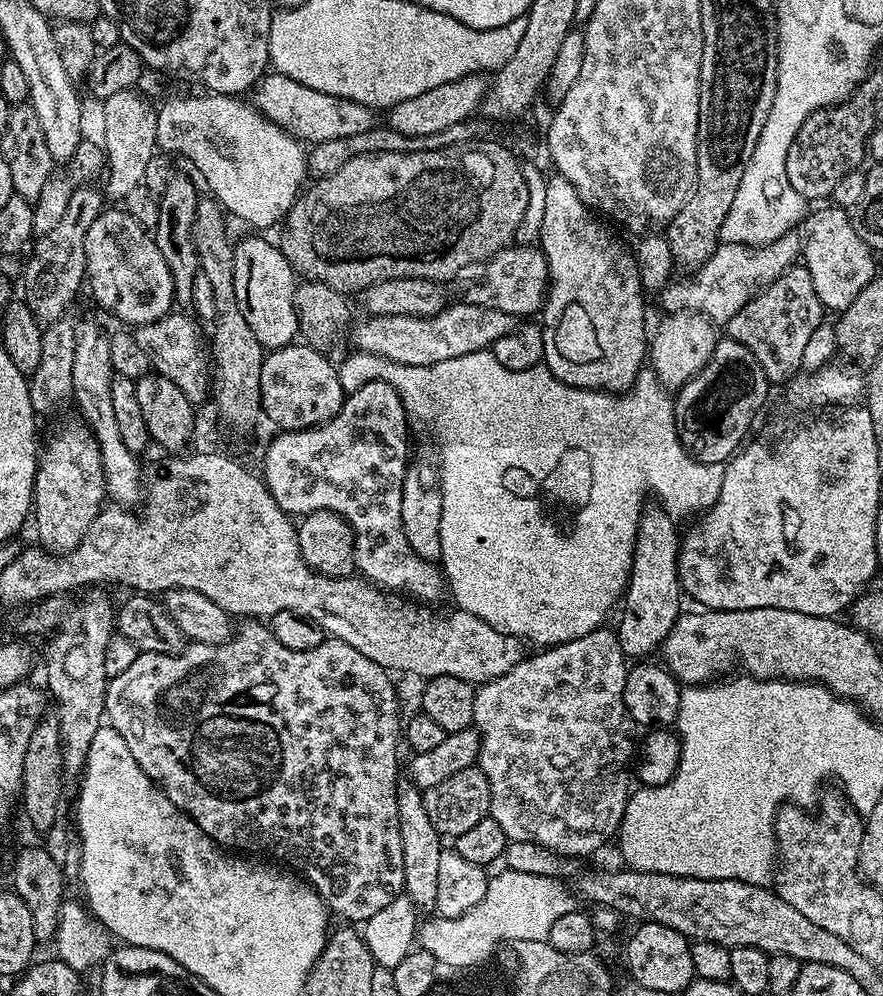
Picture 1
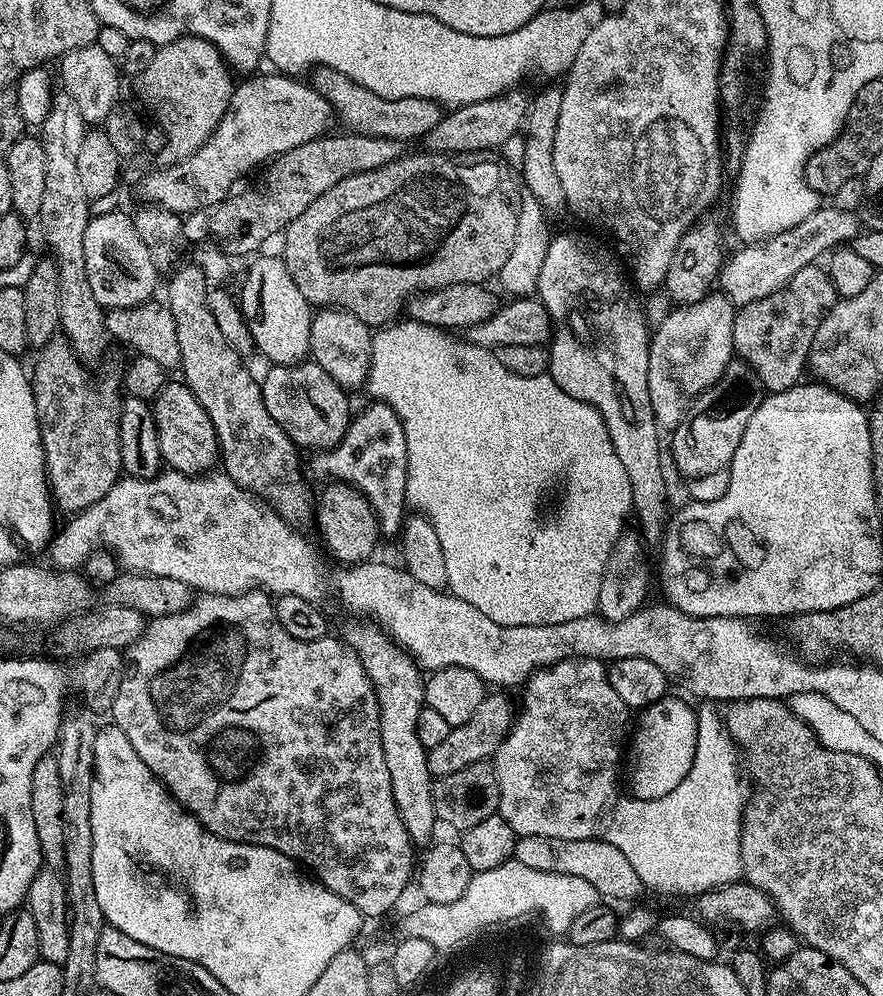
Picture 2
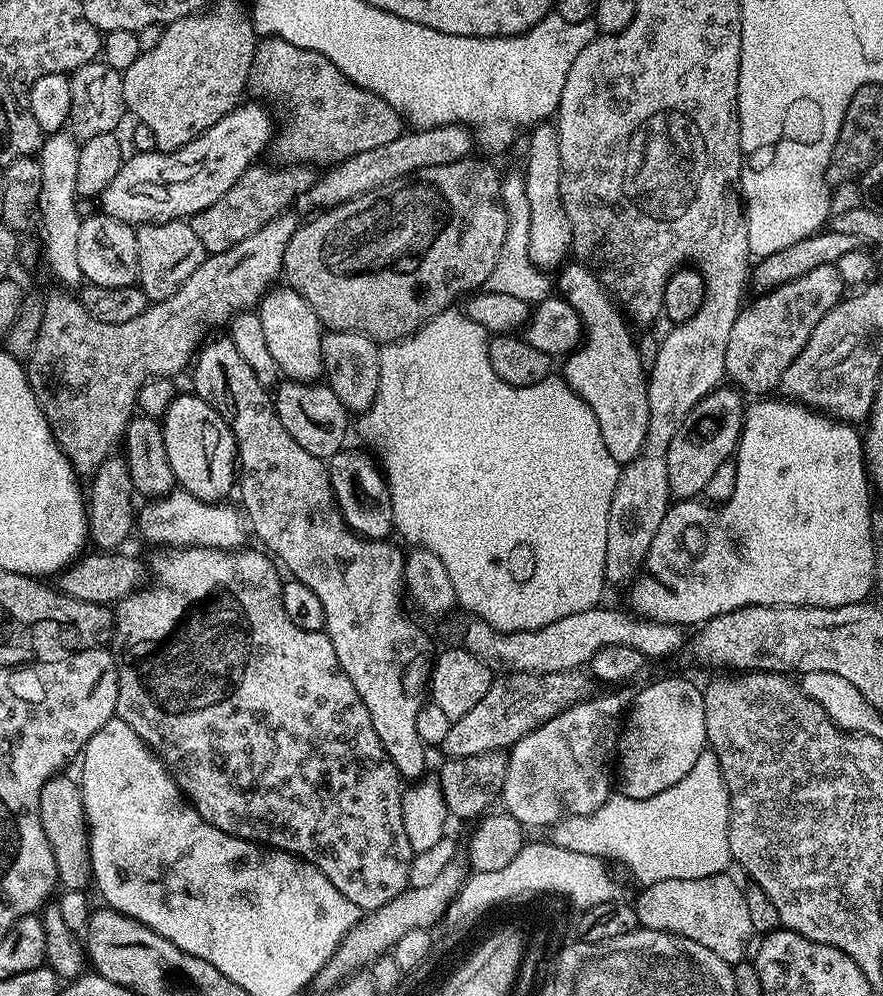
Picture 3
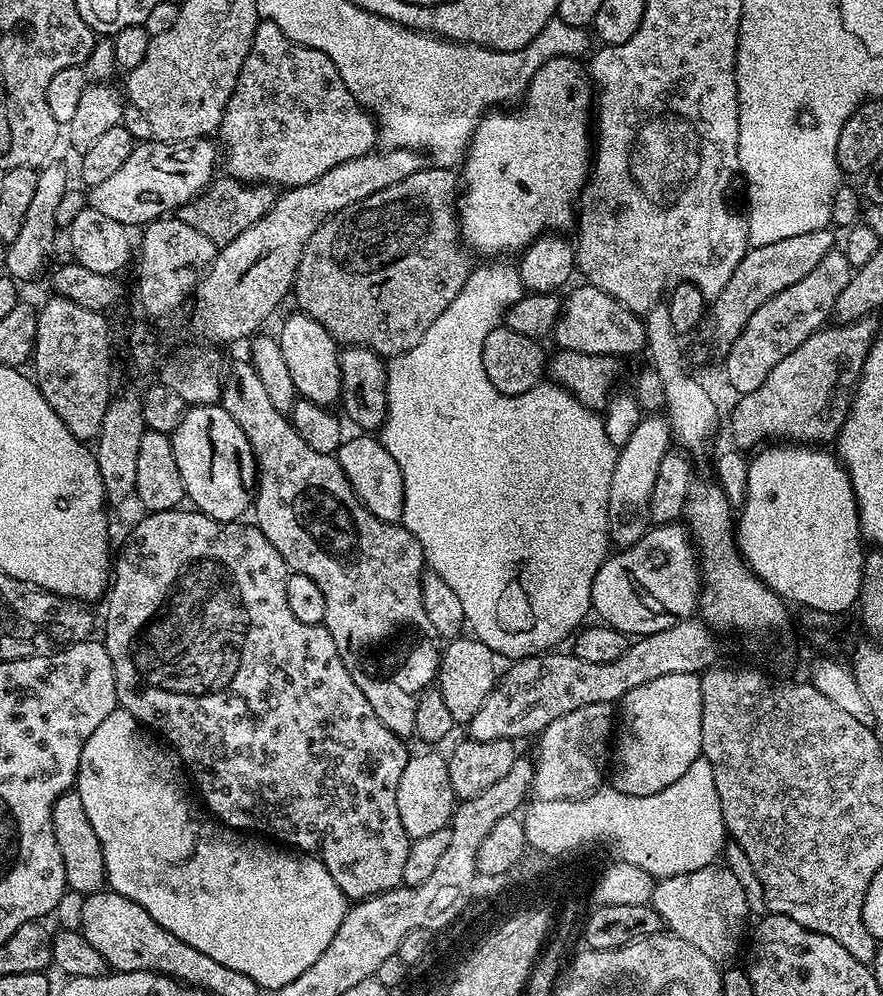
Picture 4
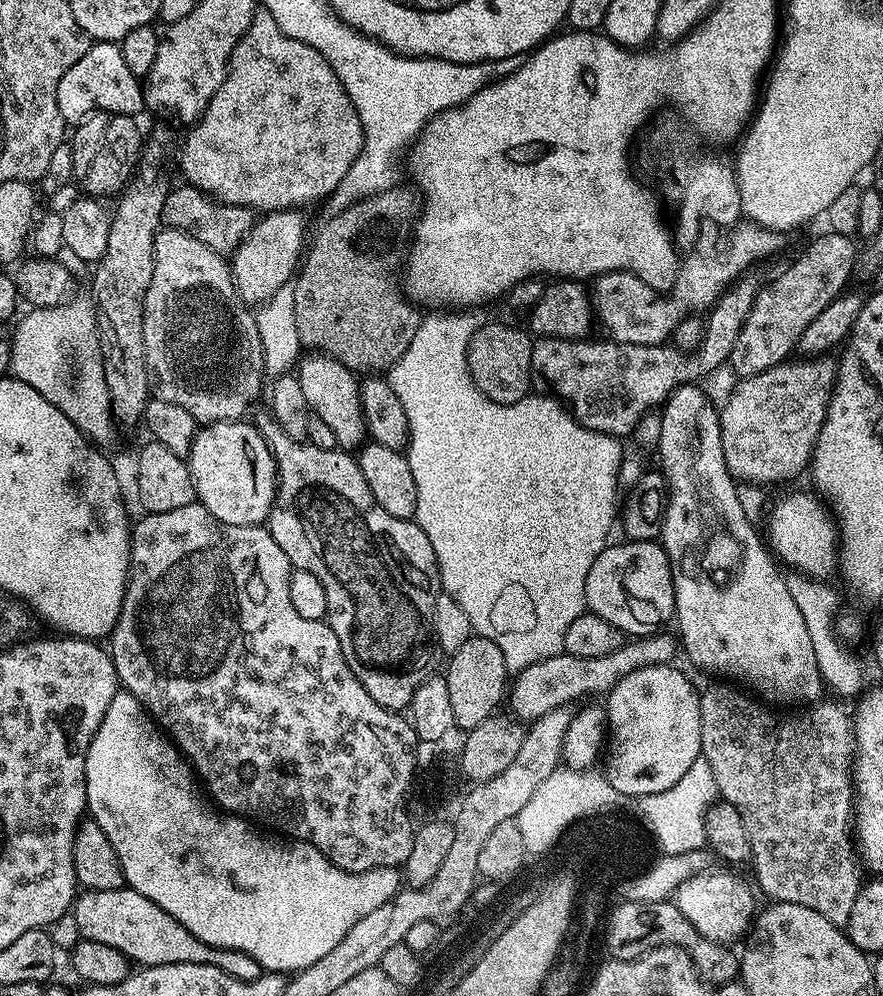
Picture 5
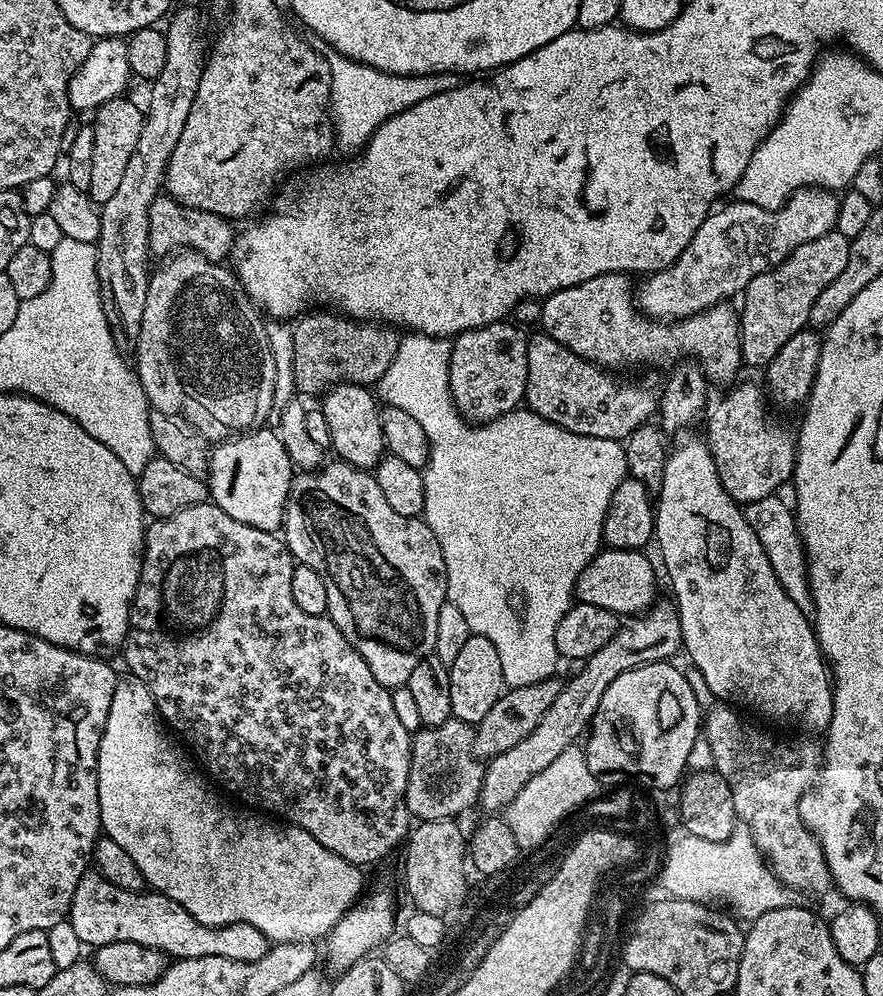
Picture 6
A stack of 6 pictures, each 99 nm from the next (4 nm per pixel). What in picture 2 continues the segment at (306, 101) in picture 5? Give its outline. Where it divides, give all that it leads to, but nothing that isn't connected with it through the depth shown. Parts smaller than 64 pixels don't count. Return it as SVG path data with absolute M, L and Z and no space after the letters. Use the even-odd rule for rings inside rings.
M317 67L311 76L312 87L328 99L339 123L341 120L344 123L343 127L350 132L376 138L394 138L395 140L415 142L424 137L434 126L438 126L438 122L446 115L445 109L432 100L382 98L378 94L374 94L374 90L366 90L366 86L346 78L346 74L333 68Z

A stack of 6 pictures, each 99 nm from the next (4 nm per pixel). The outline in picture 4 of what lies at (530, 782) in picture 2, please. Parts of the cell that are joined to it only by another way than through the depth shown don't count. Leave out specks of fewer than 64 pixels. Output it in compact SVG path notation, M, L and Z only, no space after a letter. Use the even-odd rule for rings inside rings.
M591 704L578 710L570 710L570 714L562 714L550 726L539 733L540 745L534 755L534 771L532 773L532 792L536 800L580 800L589 796L601 787L606 780L606 769L610 764L610 745L614 740L614 708L611 704Z

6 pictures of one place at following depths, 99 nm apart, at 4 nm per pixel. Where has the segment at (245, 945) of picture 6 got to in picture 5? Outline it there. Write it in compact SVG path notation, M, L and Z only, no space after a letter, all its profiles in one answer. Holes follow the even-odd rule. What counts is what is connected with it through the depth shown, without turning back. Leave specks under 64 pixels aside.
M127 886L112 890L81 891L74 901L74 913L78 922L81 937L94 942L103 942L106 946L114 946L127 956L129 961L140 966L153 964L209 964L218 966L226 974L239 980L253 980L262 974L261 966L250 958L250 954L242 954L238 950L215 948L190 934L178 918L170 918L162 906L150 902L150 898L142 898L138 890Z

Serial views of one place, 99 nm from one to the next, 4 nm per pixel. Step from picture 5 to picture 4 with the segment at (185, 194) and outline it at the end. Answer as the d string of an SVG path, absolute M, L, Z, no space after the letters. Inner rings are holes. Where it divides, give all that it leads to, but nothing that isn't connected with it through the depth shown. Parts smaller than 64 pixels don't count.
M224 174L213 179L200 195L182 205L178 209L178 218L186 222L186 226L194 226L198 234L206 234L210 242L223 246L234 242L234 238L238 238L242 230L250 230L250 226L254 226L258 218L267 214L274 206L277 195L277 189L273 185L259 182L246 184L242 180L233 180L231 176Z

